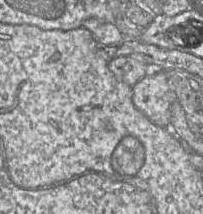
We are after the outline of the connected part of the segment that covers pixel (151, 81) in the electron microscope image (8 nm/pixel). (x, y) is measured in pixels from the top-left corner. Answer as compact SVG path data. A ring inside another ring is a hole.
M151 69L132 86L136 108L157 126L170 128L170 106L177 99L164 70Z

